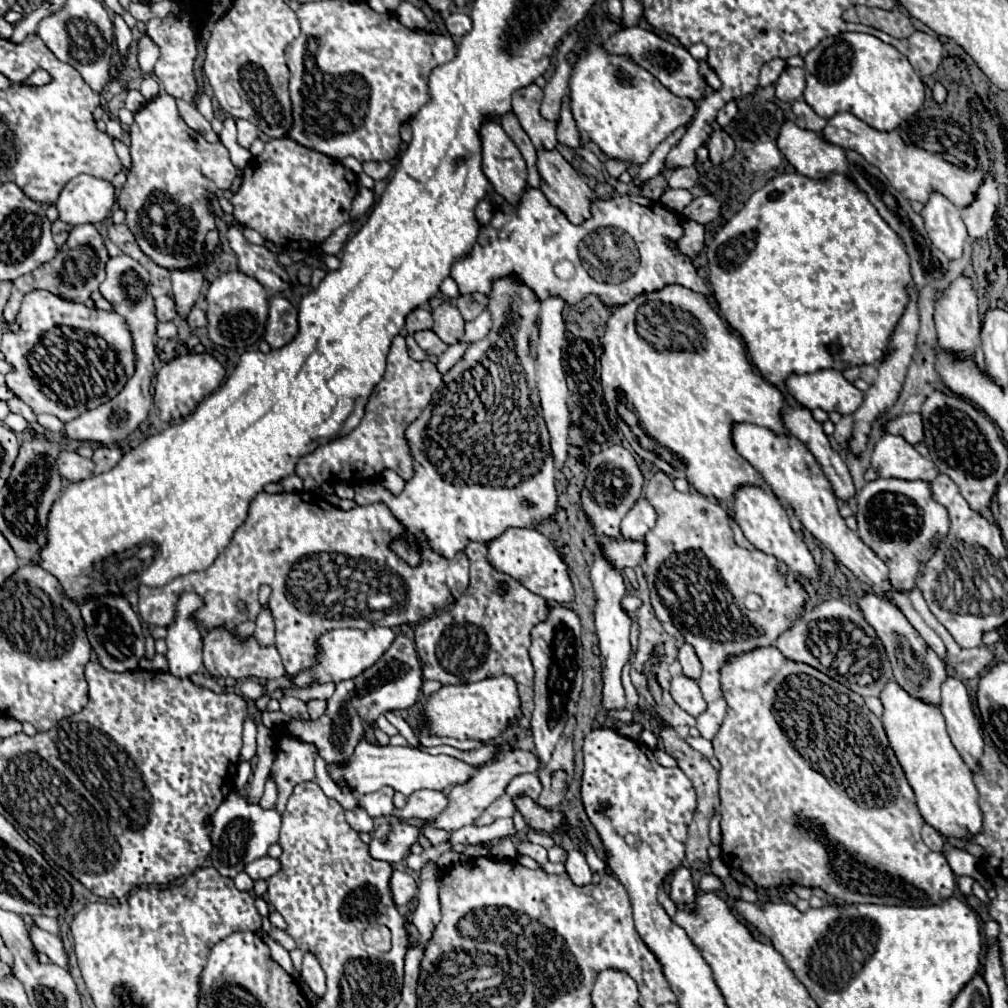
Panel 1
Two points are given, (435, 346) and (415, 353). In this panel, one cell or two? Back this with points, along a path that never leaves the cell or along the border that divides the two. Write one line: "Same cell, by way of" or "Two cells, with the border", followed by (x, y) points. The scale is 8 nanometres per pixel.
Two cells, with the border (413, 335), (415, 338), (415, 342), (417, 342), (417, 344), (428, 355)

